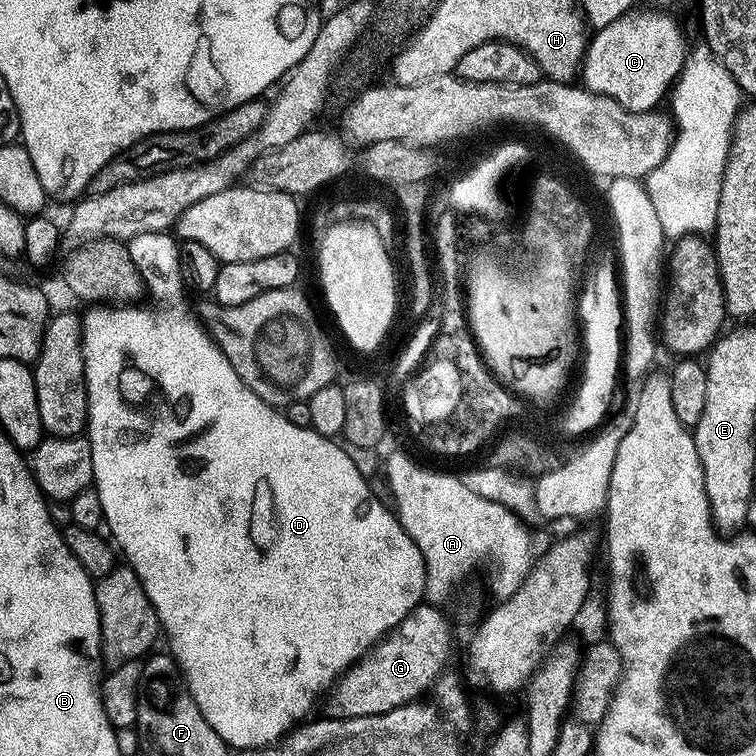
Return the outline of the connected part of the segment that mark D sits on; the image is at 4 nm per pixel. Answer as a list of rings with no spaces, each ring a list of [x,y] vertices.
[[[151,232],[150,234],[142,234],[136,236],[130,241],[130,249],[132,251],[132,258],[134,266],[138,270],[141,280],[144,282],[147,295],[152,295],[156,299],[156,304],[160,308],[138,308],[140,306],[92,306],[87,310],[88,313],[83,313],[82,323],[80,325],[80,345],[82,346],[82,358],[84,359],[84,385],[88,391],[88,426],[86,435],[90,442],[90,450],[94,458],[94,474],[92,479],[98,498],[102,502],[102,510],[104,511],[104,523],[108,524],[112,531],[111,539],[114,541],[115,547],[119,549],[126,559],[127,567],[132,568],[138,574],[138,578],[142,582],[142,586],[146,590],[146,598],[150,598],[150,602],[154,606],[154,610],[160,619],[160,626],[163,635],[168,635],[168,640],[172,643],[172,652],[176,655],[176,660],[180,663],[179,671],[182,673],[183,679],[187,680],[188,688],[192,691],[192,696],[198,702],[198,706],[202,710],[204,717],[210,726],[214,726],[214,730],[218,734],[218,738],[222,738],[229,749],[236,750],[236,748],[245,748],[251,750],[253,748],[269,748],[270,745],[275,744],[277,740],[284,739],[293,728],[305,723],[313,715],[312,707],[316,704],[316,699],[323,697],[335,685],[336,681],[356,663],[363,656],[368,655],[385,636],[388,635],[392,629],[399,626],[413,610],[416,609],[417,604],[424,600],[424,559],[418,550],[418,546],[410,538],[410,534],[406,534],[406,530],[400,524],[400,521],[393,509],[388,508],[379,500],[378,497],[372,493],[369,477],[363,476],[358,472],[358,469],[347,458],[346,453],[341,445],[335,439],[318,434],[313,428],[299,428],[294,426],[294,422],[290,422],[287,415],[283,411],[277,410],[271,404],[267,404],[262,398],[258,398],[258,394],[254,394],[244,385],[242,378],[234,370],[234,366],[230,366],[230,362],[226,358],[226,354],[222,354],[222,350],[212,337],[208,335],[203,323],[195,315],[188,313],[188,308],[184,305],[184,296],[186,297],[186,289],[180,271],[178,270],[178,244],[175,239],[168,232]]]

